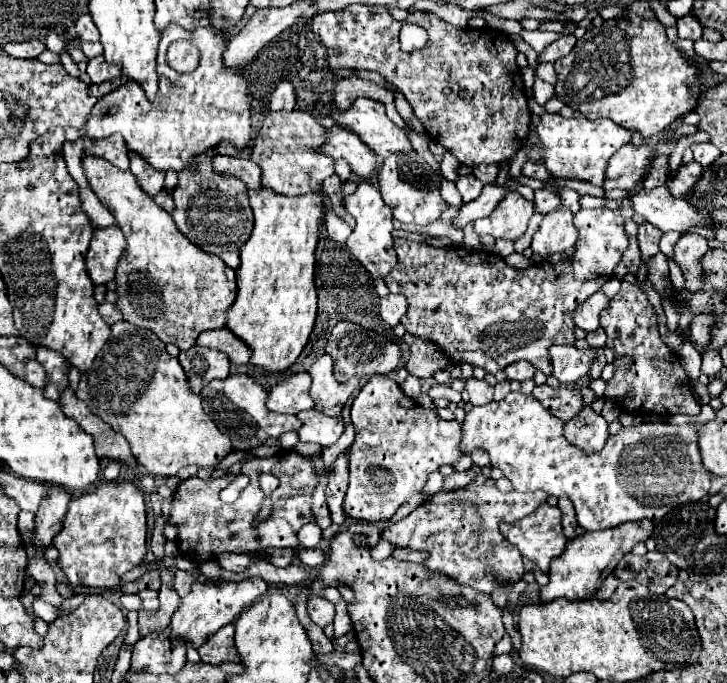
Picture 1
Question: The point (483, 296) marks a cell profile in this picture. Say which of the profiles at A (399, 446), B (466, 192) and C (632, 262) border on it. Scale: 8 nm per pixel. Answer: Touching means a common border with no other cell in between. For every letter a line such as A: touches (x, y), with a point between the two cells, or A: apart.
A: apart
B: apart
C: touches (626, 248)

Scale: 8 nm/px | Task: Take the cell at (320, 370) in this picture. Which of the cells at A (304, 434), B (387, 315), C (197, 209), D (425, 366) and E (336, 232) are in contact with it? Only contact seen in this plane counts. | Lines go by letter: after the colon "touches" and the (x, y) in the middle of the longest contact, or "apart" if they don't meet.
A: touches (325, 414)
B: apart
C: apart
D: apart
E: apart

